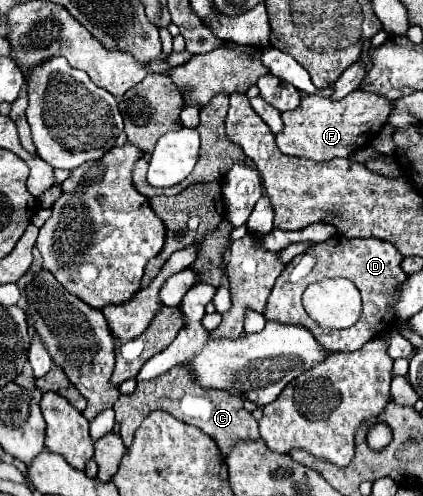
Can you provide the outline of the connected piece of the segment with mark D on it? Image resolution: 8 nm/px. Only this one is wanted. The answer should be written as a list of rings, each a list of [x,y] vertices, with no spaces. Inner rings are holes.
[[[334,236],[326,242],[314,244],[306,253],[298,255],[292,259],[290,264],[286,264],[284,272],[278,276],[268,306],[266,306],[266,320],[278,320],[282,324],[300,324],[306,326],[314,338],[328,348],[330,352],[352,352],[362,348],[368,340],[376,338],[376,334],[384,334],[392,328],[394,324],[394,296],[398,294],[398,288],[406,282],[406,274],[400,268],[404,256],[390,244],[382,242],[378,238],[344,238],[344,236]],[[322,278],[348,278],[354,282],[354,286],[362,294],[362,316],[360,320],[348,328],[348,330],[312,330],[312,318],[306,314],[302,306],[302,292],[310,282],[322,280]]]

